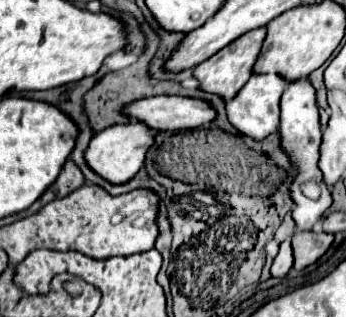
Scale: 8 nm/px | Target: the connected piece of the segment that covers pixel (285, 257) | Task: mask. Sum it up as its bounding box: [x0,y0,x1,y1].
[271,239,293,279]

